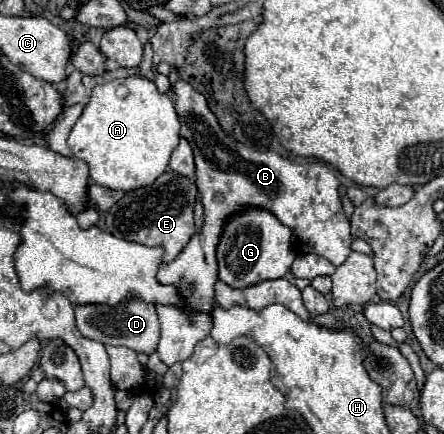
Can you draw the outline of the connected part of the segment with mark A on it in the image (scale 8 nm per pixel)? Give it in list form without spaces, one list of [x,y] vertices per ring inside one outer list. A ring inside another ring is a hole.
[[[141,76],[111,80],[95,86],[89,104],[83,108],[81,118],[75,122],[67,140],[73,156],[89,164],[89,176],[95,184],[125,192],[153,184],[167,170],[169,156],[177,148],[177,142],[179,118],[175,112],[175,102],[167,94],[159,94],[155,84]]]

